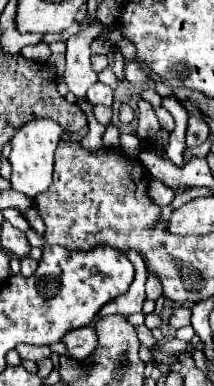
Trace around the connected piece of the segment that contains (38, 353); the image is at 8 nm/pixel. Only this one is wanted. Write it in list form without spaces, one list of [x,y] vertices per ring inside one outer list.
[[[20,344],[16,346],[18,354],[22,360],[34,360],[34,362],[40,362],[40,360],[46,360],[52,356],[52,350],[48,346],[28,346],[28,344]]]

